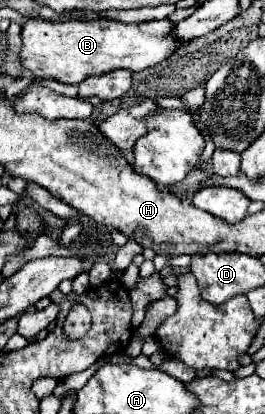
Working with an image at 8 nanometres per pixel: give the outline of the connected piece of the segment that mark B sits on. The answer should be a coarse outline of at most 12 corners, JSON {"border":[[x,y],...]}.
{"border":[[27,20],[35,78],[141,72],[179,42],[173,24]]}

